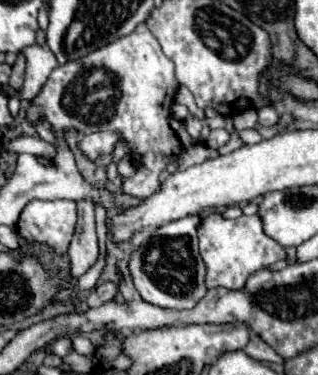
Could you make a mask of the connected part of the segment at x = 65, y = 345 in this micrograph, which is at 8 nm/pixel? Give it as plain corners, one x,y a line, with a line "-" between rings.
61,336
61,338
57,338
55,342
51,342
51,348
53,348
53,352
55,352
57,356
61,356
61,358
65,358
67,354
73,352
73,348
71,348
71,338
67,338
67,336

